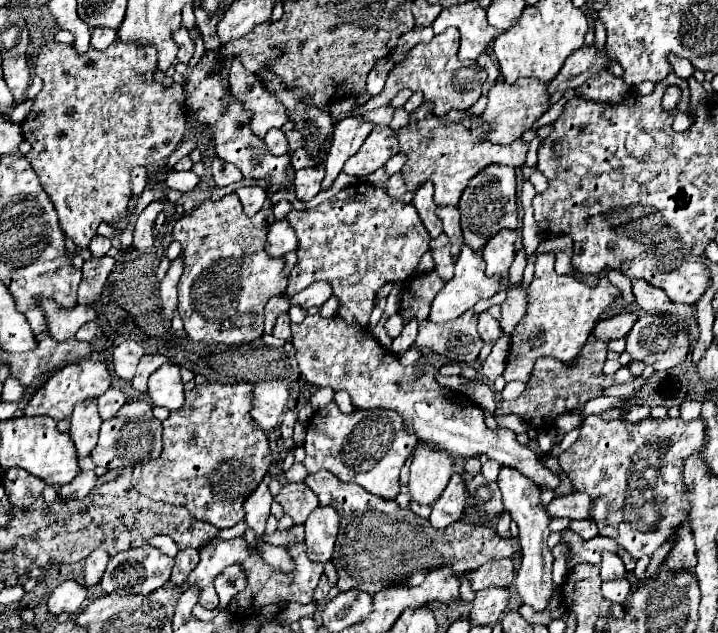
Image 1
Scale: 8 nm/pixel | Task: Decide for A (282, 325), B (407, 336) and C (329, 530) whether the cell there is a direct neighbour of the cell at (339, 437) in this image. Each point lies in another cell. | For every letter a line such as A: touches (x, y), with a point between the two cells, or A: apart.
A: apart
B: apart
C: apart

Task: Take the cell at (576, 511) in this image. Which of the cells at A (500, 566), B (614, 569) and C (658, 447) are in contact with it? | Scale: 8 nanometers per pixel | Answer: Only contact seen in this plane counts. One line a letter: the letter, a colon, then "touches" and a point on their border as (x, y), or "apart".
A: apart
B: apart
C: touches (590, 497)

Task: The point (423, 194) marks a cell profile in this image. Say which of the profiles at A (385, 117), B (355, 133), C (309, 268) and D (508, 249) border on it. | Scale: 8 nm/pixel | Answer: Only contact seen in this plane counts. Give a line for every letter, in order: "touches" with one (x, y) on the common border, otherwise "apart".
A: apart
B: apart
C: touches (421, 221)
D: apart

